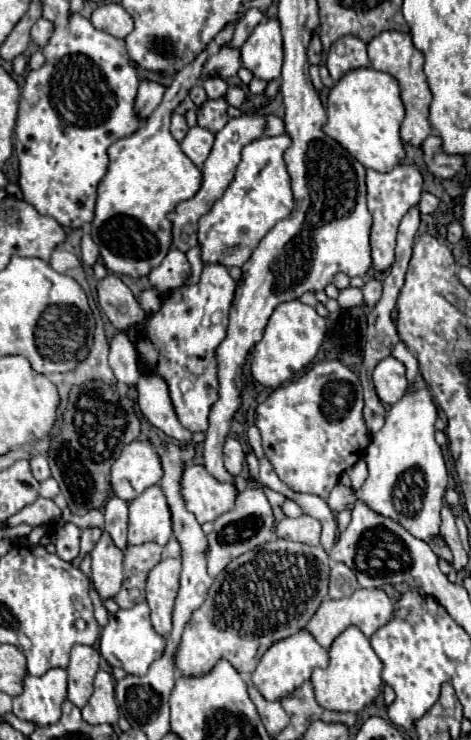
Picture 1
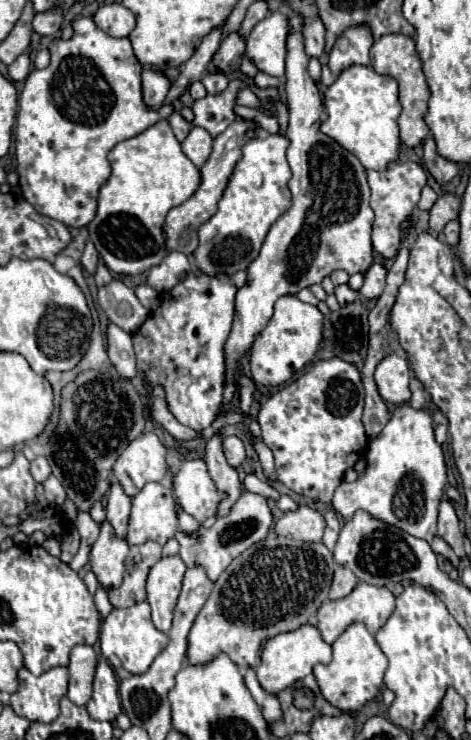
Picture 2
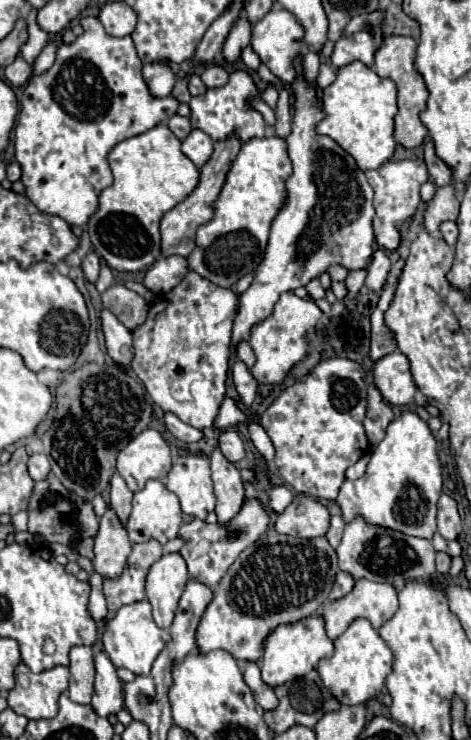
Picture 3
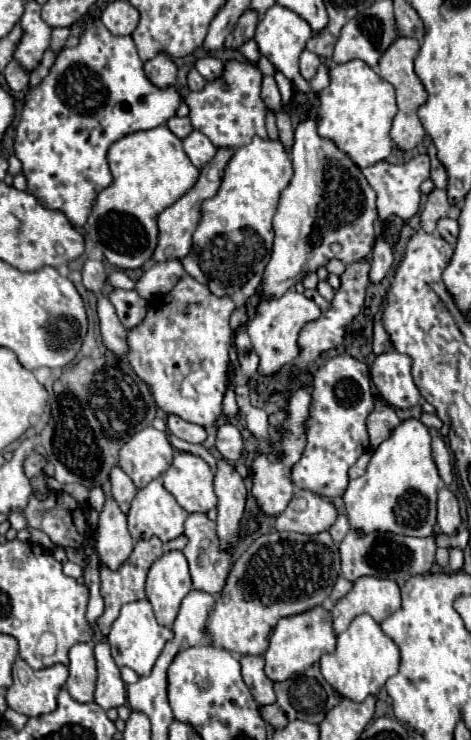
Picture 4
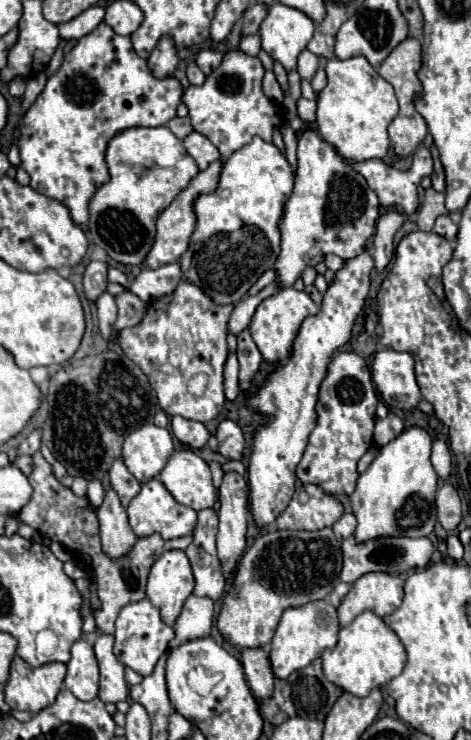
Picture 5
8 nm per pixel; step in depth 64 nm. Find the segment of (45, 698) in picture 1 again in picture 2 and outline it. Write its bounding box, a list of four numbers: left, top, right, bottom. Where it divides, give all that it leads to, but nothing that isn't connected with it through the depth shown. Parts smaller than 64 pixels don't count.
[12,666,68,722]

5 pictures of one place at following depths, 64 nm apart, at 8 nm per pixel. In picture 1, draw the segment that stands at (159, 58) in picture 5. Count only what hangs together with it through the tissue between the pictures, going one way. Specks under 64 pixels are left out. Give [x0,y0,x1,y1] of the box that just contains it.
[134,80,164,120]

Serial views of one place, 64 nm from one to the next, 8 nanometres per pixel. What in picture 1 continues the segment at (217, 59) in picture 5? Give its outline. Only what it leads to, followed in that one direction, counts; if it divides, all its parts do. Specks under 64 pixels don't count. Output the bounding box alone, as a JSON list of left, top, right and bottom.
[202,78,228,100]

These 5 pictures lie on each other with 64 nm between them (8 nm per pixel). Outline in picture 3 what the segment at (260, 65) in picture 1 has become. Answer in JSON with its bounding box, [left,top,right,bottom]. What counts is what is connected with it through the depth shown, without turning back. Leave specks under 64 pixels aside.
[250,6,304,84]

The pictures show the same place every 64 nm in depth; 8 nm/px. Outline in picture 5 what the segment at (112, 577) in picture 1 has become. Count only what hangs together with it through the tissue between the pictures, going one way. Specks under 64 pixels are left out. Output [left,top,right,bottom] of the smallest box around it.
[96,490,136,560]

